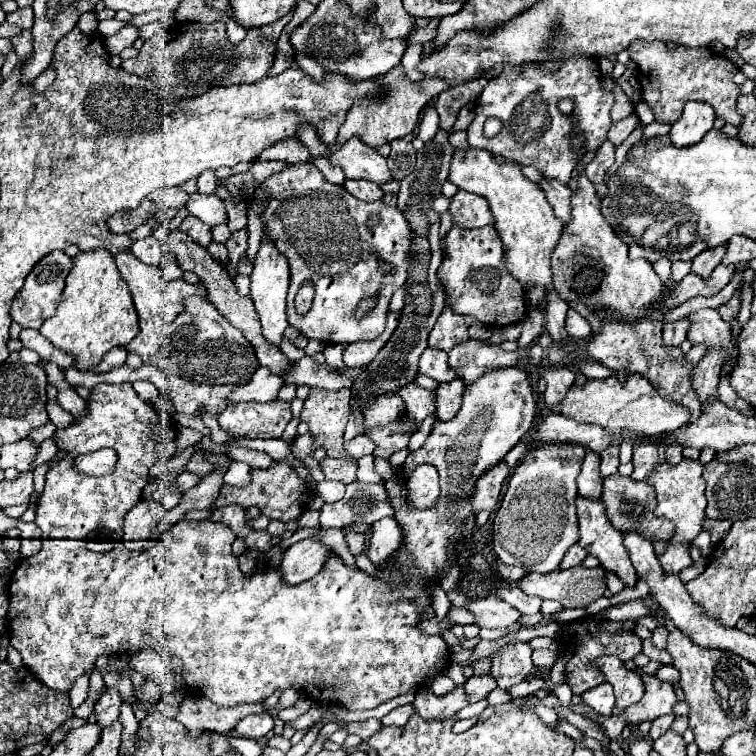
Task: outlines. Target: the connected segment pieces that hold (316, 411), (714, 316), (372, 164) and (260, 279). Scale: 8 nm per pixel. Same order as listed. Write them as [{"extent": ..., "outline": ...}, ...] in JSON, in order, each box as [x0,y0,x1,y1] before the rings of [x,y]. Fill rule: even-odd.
[{"extent":[300,389,350,457],"outline":[[[310,389],[300,419],[308,423],[309,432],[314,435],[313,451],[322,447],[330,457],[346,457],[342,435],[348,423],[348,401],[350,389]]]},{"extent":[688,309,736,355],"outline":[[[700,309],[688,315],[688,339],[694,345],[704,343],[708,349],[724,349],[726,355],[736,355],[732,347],[732,331],[726,321],[718,315],[716,309]]]},{"extent":[328,137,392,183],"outline":[[[350,137],[350,141],[340,147],[328,145],[328,149],[328,161],[332,165],[338,165],[344,171],[346,179],[366,179],[374,183],[392,181],[386,159],[374,147],[366,145],[360,137]]]},{"extent":[250,235,290,347],"outline":[[[262,235],[262,245],[260,251],[256,253],[256,261],[254,261],[254,271],[250,275],[252,281],[252,301],[254,307],[258,311],[260,323],[262,323],[262,335],[266,337],[268,343],[280,347],[282,337],[284,337],[284,329],[288,327],[288,317],[286,317],[286,295],[288,295],[288,285],[290,285],[290,271],[288,271],[288,261],[286,257],[282,257],[282,253],[278,253],[278,249],[272,245],[272,241],[268,239],[268,235]]]}]

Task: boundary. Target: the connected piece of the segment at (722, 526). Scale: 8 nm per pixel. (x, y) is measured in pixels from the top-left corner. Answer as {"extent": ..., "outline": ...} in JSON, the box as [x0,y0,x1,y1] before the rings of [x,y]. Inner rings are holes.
{"extent":[704,519,730,541],"outline":[[[706,519],[706,523],[704,523],[704,529],[710,529],[710,533],[712,533],[712,537],[714,537],[714,541],[722,541],[722,537],[726,537],[726,533],[730,531],[730,521],[728,519],[722,519],[722,521],[710,521],[710,519]]]}

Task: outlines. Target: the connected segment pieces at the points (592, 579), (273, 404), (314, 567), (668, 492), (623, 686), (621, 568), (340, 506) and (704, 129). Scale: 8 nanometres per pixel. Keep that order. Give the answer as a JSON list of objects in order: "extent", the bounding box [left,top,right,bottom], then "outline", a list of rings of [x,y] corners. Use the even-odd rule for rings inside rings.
[{"extent":[518,569,606,607],"outline":[[[556,569],[552,573],[526,573],[518,581],[524,593],[540,599],[560,601],[564,607],[588,607],[592,601],[602,597],[606,583],[602,569]]]},{"extent":[220,399,292,439],"outline":[[[274,399],[270,403],[228,403],[220,413],[220,427],[234,437],[276,439],[292,419],[290,403]]]},{"extent":[278,539,334,585],"outline":[[[304,539],[286,549],[278,569],[282,571],[286,583],[296,585],[306,579],[312,579],[326,565],[332,553],[334,551],[318,539]]]},{"extent":[646,459,706,545],"outline":[[[682,459],[680,465],[658,465],[656,471],[646,479],[648,485],[652,485],[656,489],[656,497],[658,497],[658,507],[654,513],[658,513],[658,517],[668,517],[676,523],[676,531],[674,537],[670,539],[672,545],[690,545],[696,535],[702,531],[702,523],[706,519],[706,481],[702,477],[702,465],[700,461],[690,461],[690,459]]]},{"extent":[598,657,646,709],"outline":[[[600,657],[598,667],[604,671],[606,681],[614,687],[616,707],[626,709],[638,703],[642,693],[646,693],[642,679],[634,671],[628,671],[618,657]]]},{"extent":[576,497,638,587],"outline":[[[576,497],[576,507],[578,507],[578,523],[580,523],[580,545],[590,553],[594,555],[604,569],[616,573],[620,577],[620,581],[626,585],[626,587],[634,587],[636,581],[638,581],[638,575],[634,573],[634,567],[630,563],[630,557],[622,545],[622,533],[616,531],[612,527],[612,523],[608,521],[606,517],[606,505],[602,499],[586,499],[586,497]]]},{"extent":[320,481,394,529],"outline":[[[356,481],[346,487],[346,495],[340,501],[324,503],[320,509],[320,525],[324,529],[340,529],[352,521],[374,523],[390,515],[394,515],[394,509],[384,485],[366,485]]]},{"extent":[668,103,714,147],"outline":[[[688,103],[678,121],[672,123],[668,137],[678,147],[688,147],[698,143],[714,125],[714,109],[706,103]]]}]

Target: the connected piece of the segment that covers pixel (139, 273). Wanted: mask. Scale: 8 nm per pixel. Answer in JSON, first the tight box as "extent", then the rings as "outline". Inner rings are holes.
{"extent":[114,251,206,361],"outline":[[[118,251],[114,253],[114,261],[120,269],[122,279],[126,279],[132,297],[135,309],[139,318],[138,335],[134,337],[134,341],[130,341],[126,345],[128,351],[138,353],[144,361],[148,361],[152,355],[156,355],[162,349],[162,339],[160,333],[164,333],[170,323],[176,319],[176,315],[184,309],[184,297],[188,295],[200,295],[206,297],[206,289],[198,287],[198,285],[190,285],[182,279],[174,279],[174,281],[166,281],[162,277],[162,269],[156,265],[144,265],[132,251]]]}

